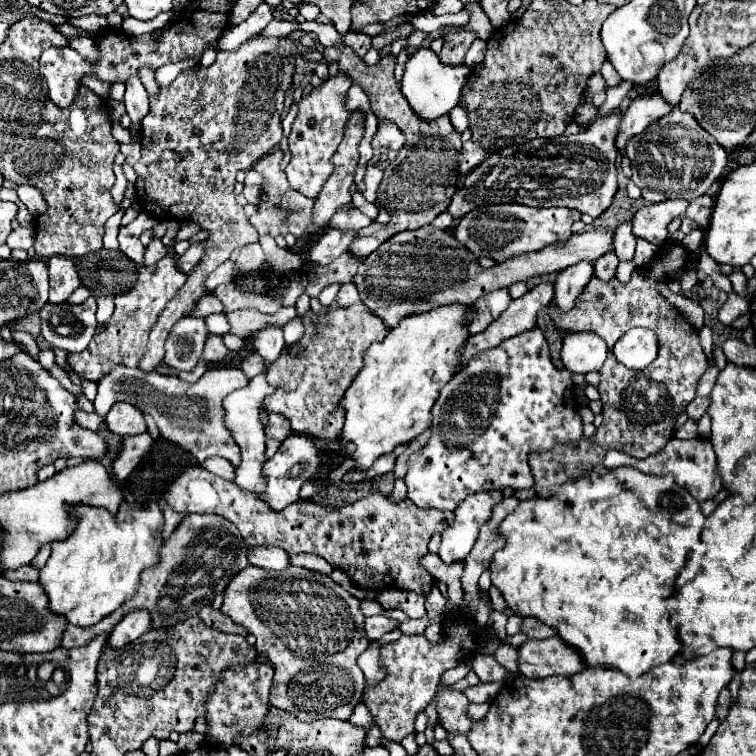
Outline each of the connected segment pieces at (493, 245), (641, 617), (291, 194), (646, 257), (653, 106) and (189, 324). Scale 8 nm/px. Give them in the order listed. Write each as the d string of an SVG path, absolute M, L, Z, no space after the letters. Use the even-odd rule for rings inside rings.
M497 204L497 206L477 208L465 214L455 226L453 234L477 258L489 256L497 262L505 262L513 256L533 250L537 252L555 242L565 242L573 234L571 224L579 218L581 214L569 208L529 208L523 204Z
M597 466L593 472L585 474L577 482L565 484L557 494L553 494L549 498L535 498L535 500L521 502L519 508L501 522L499 532L503 532L503 536L507 538L507 544L491 560L491 566L489 566L491 582L499 588L499 592L507 600L507 604L513 606L517 614L535 616L541 622L557 628L559 636L581 652L587 666L613 666L613 668L625 672L629 678L637 678L637 676L649 672L651 668L669 662L681 650L679 634L665 610L665 600L673 594L673 582L679 576L679 566L683 566L683 562L689 558L685 554L685 550L689 552L701 540L701 528L695 530L691 526L691 516L703 516L701 506L687 490L677 486L673 476L649 476L631 466L621 466L621 468L611 468L611 470Z
M277 146L275 150L271 150L271 154L265 154L265 158L261 158L259 162L255 162L253 170L257 174L261 174L265 178L265 182L261 184L261 202L257 206L257 214L249 218L249 222L257 228L259 234L295 234L297 238L307 234L307 228L311 226L311 218L313 218L313 198L307 198L303 194L299 194L297 190L293 190L287 182L285 172L281 170L281 160L284 153Z
M637 239L633 257L636 265L638 267L645 266L645 264L647 264L647 262L649 262L649 260L657 253L658 249L657 246L644 239Z
M659 92L649 94L649 96L637 96L621 120L621 132L617 136L617 148L623 150L631 136L641 134L651 122L659 120L661 116L669 114L671 110L673 110L673 106Z
M181 318L167 336L163 362L177 370L193 370L199 362L205 340L207 328L203 318Z

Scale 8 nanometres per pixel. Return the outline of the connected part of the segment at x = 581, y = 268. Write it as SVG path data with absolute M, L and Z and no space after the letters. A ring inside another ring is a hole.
M579 262L575 266L569 266L567 270L561 270L555 278L555 302L561 310L573 308L577 296L593 276L593 262Z

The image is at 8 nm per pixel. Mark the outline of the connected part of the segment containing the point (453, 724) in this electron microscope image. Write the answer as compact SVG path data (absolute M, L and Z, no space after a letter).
M449 684L439 686L439 690L437 690L437 714L439 714L443 728L449 734L467 736L471 732L473 720L467 714L469 704L471 702L465 696L465 692L453 690Z

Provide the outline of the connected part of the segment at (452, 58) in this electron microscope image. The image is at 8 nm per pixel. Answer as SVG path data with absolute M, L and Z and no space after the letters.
M473 30L447 34L443 50L439 52L441 62L445 62L445 64L463 64L465 54L467 54L467 50L469 50L469 46L475 38L477 38L477 34Z

